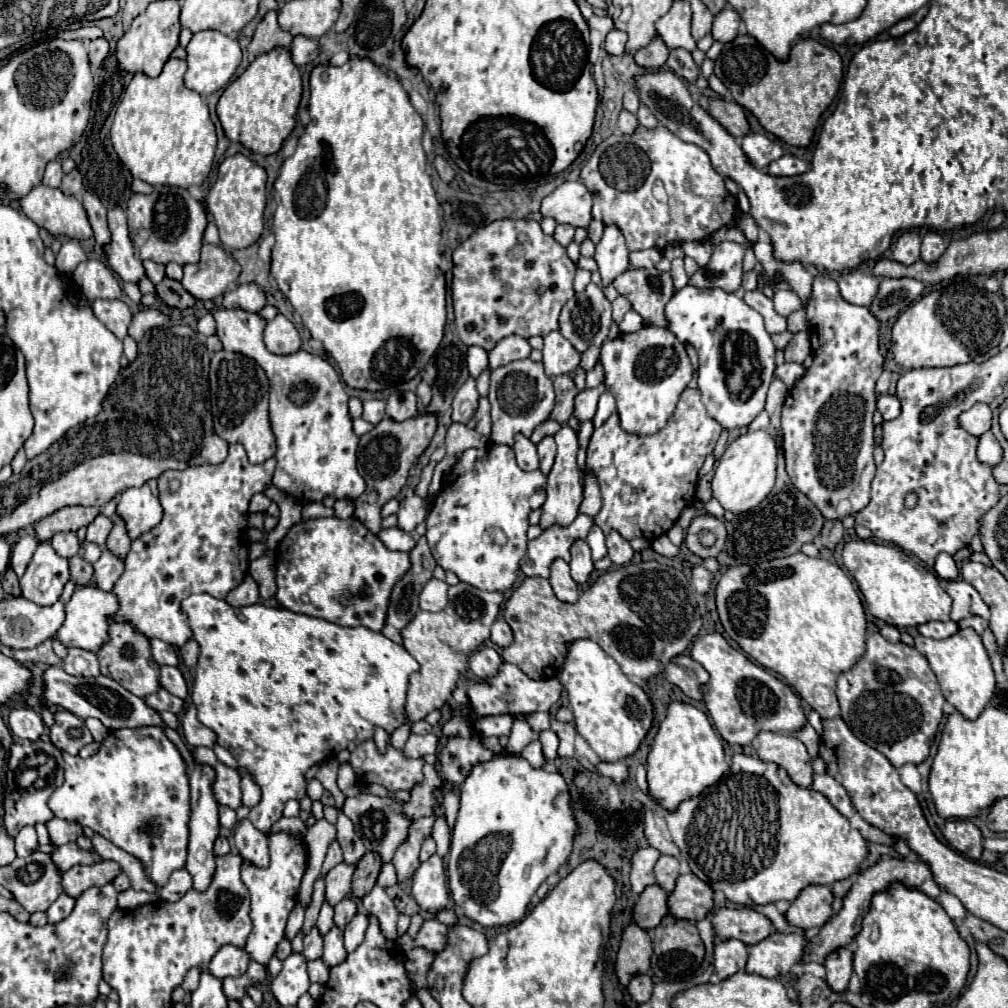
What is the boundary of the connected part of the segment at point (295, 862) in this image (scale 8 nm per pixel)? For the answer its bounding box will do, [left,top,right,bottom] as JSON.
[242,832,308,964]

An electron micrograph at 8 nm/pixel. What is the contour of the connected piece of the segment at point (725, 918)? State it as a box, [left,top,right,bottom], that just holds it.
[712,908,772,946]

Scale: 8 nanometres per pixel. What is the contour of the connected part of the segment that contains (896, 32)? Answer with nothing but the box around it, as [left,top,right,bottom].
[890,18,914,38]

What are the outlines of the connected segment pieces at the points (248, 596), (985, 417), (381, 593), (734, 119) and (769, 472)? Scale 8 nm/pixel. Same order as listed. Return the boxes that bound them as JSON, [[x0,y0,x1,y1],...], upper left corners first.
[[226,576,260,606],[958,403,992,436],[276,518,410,632],[706,98,750,136],[712,430,776,514]]

